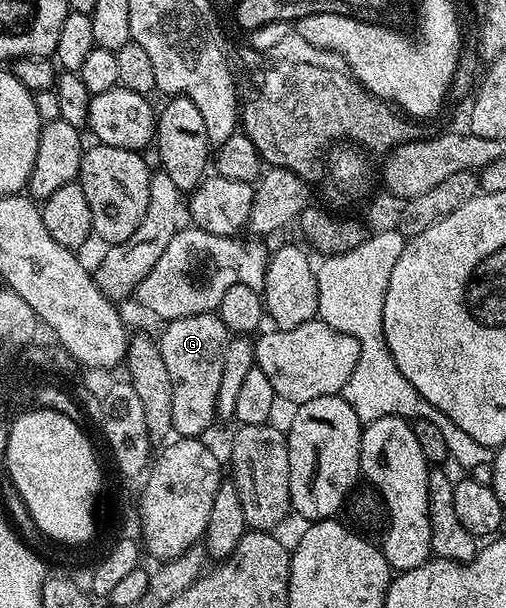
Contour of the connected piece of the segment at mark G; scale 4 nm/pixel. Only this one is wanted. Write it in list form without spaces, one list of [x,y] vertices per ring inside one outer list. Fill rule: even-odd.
[[[207,312],[190,318],[178,318],[163,325],[164,333],[158,336],[162,362],[170,374],[172,387],[172,431],[180,438],[200,438],[217,419],[216,395],[222,382],[224,347],[230,333],[219,315]]]

